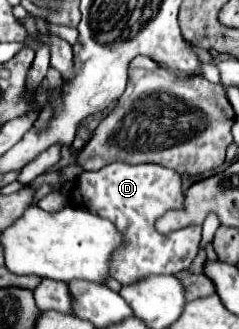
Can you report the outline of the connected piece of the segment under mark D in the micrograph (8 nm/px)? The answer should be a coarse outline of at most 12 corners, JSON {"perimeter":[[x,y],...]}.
{"perimeter":[[160,164],[82,172],[70,204],[110,220],[110,276],[132,284],[186,270],[200,226],[160,234],[184,204]]}

